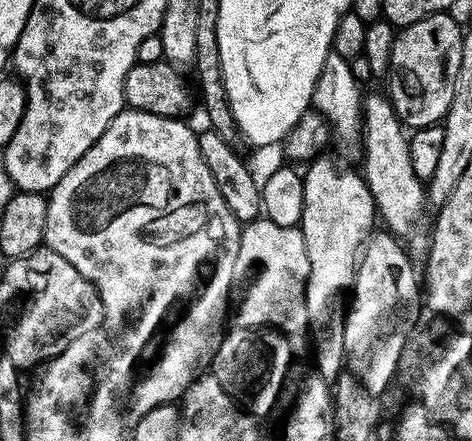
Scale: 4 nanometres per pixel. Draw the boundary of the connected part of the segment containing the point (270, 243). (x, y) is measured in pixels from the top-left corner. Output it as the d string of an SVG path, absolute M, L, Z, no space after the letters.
M257 218L248 224L243 225L240 229L240 241L238 242L238 258L236 259L237 277L252 276L252 281L244 288L244 297L240 300L240 309L235 309L234 320L241 324L244 328L252 328L248 330L275 330L285 334L293 334L292 332L300 332L308 324L308 312L310 316L310 305L308 302L308 279L310 278L310 257L306 254L306 238L300 233L299 227L291 228L290 226L278 226L278 222L270 222L267 218Z

